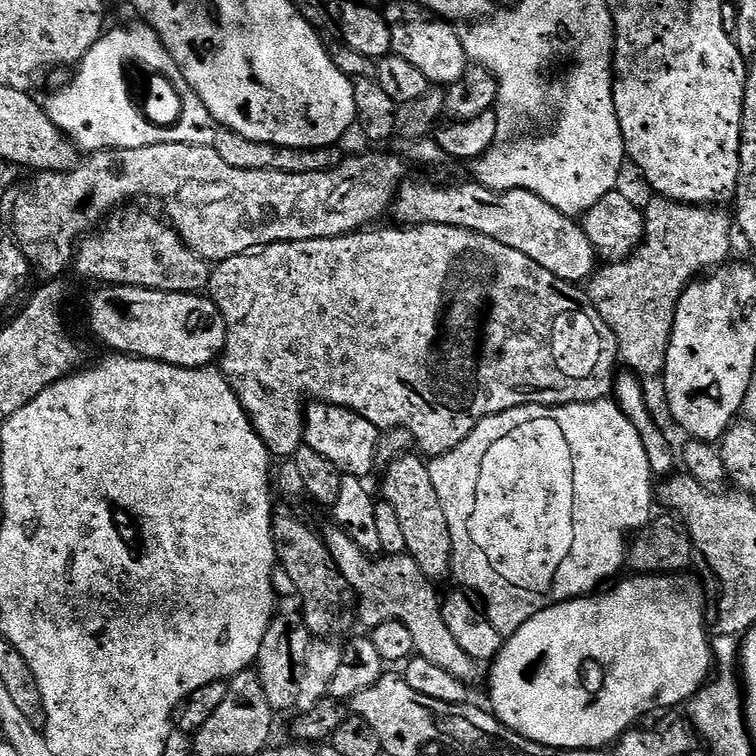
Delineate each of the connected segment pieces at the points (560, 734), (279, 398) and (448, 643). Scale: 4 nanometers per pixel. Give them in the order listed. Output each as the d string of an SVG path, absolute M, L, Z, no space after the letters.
M632 574L629 575L629 580L624 580L621 582L621 584L613 583L611 585L613 588L610 589L609 592L601 591L599 594L582 596L578 600L567 600L567 602L564 604L555 604L546 610L542 610L538 614L534 614L534 618L530 618L521 628L517 630L517 632L513 632L511 636L505 639L503 648L501 648L498 655L496 655L495 660L491 661L490 668L492 668L492 677L490 677L488 680L488 696L490 699L492 699L492 704L490 703L490 711L492 715L499 718L501 722L506 725L506 727L517 732L519 736L524 736L530 742L541 744L547 748L583 748L585 750L591 750L591 748L605 747L604 749L607 749L609 746L616 743L617 738L619 738L627 728L631 728L637 722L643 721L645 719L643 716L646 715L647 712L653 711L652 713L655 713L657 710L672 710L677 706L683 705L685 702L691 700L693 694L696 693L699 688L703 688L706 681L709 679L710 673L708 673L708 671L710 671L711 668L713 671L714 657L712 654L710 636L706 631L706 620L704 624L704 616L702 613L700 613L700 588L694 581L691 580L690 577L676 575L677 574Z
M417 224L415 226L391 226L392 228L384 228L381 232L372 232L373 230L357 230L348 233L347 236L335 236L334 238L318 238L317 240L295 240L294 242L282 242L281 244L268 244L259 250L251 252L243 252L240 256L235 256L229 260L221 260L211 269L206 289L207 295L216 303L216 308L222 314L224 319L224 350L218 357L219 375L224 377L224 381L228 383L228 391L232 392L238 398L238 402L242 406L242 410L248 416L249 423L252 424L252 431L255 439L263 444L265 453L276 456L295 457L296 451L302 446L304 438L304 425L306 423L305 415L302 413L302 404L300 408L300 396L309 396L307 399L312 402L322 404L333 404L339 408L350 410L354 414L358 414L362 418L366 418L366 422L370 422L375 428L381 430L391 430L394 428L405 428L410 433L414 441L415 447L419 449L425 457L435 458L437 456L445 456L450 450L454 450L461 444L465 438L472 433L473 428L480 423L481 420L488 416L497 416L506 410L514 410L521 408L527 404L547 404L549 406L559 406L562 404L585 404L586 402L594 402L611 397L614 392L614 381L618 375L618 357L620 347L616 345L616 335L610 330L610 326L606 326L606 322L596 314L596 307L587 295L577 285L568 283L567 280L558 278L554 274L550 274L550 270L542 270L542 266L538 266L538 262L534 262L534 258L526 258L526 254L521 254L519 250L510 250L510 246L502 246L502 242L494 242L494 238L486 238L486 234L478 234L474 230L466 230L458 226L438 226L437 224Z
M329 526L322 532L322 539L354 597L354 616L365 624L365 629L382 626L382 622L402 622L416 647L415 655L426 658L426 662L434 662L434 666L446 670L454 678L472 682L478 668L477 661L472 660L470 654L458 646L458 642L454 642L446 622L442 622L441 597L436 597L432 589L435 588L433 581L422 574L418 562L414 562L412 556L389 555L376 560L380 558L373 558L363 552L344 531L335 526Z

